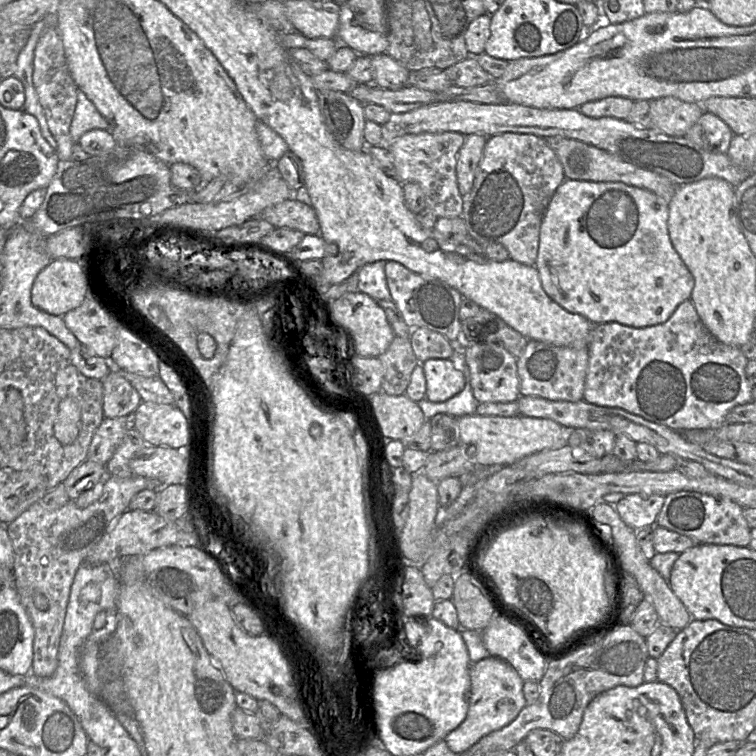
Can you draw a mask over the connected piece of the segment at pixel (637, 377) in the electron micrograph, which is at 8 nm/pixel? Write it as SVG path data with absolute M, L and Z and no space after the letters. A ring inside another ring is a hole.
M686 300L679 304L671 317L662 324L645 328L633 328L617 322L593 325L590 334L588 352L588 370L583 394L583 399L586 402L595 404L597 406L620 408L631 414L640 416L645 420L672 428L675 431L718 428L725 423L725 417L733 407L753 401L753 386L749 383L745 374L745 367L748 359L743 355L740 347L731 346L720 342L707 330L690 300Z

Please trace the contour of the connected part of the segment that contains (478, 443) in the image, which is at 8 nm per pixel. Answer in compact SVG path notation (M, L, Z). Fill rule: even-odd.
M472 414L472 415L464 415L459 418L457 418L459 431L460 431L460 443L461 444L469 444L469 445L475 445L476 450L476 465L478 466L491 466L491 465L512 465L519 461L520 459L531 455L536 452L540 452L545 449L550 448L559 448L562 446L567 445L567 430L573 430L573 429L566 429L557 422L546 419L546 418L534 418L534 417L528 417L523 415L516 415L516 416L510 416L510 417L503 417L503 416L481 416L478 414Z

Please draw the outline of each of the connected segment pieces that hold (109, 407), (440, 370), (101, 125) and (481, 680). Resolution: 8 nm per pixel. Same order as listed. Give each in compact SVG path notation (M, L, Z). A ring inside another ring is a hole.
M112 367L110 373L101 380L103 385L103 414L105 418L125 417L133 414L141 403L141 397L136 389L123 378L119 371Z
M428 359L421 363L425 380L425 398L431 402L445 402L458 394L465 385L459 359Z
M78 90L76 107L70 125L70 136L74 143L78 143L84 133L93 129L106 130L110 133L106 119L86 95Z
M488 656L476 663L471 662L469 674L471 692L467 715L464 721L444 738L450 750L456 754L466 751L490 732L508 725L527 705L523 694L524 680L505 660Z

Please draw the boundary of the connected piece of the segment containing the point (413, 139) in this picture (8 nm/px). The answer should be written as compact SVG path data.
M458 132L406 134L386 144L394 164L394 176L402 184L417 183L425 196L425 208L437 218L462 215L463 196L459 192L456 164L457 153L466 136Z

